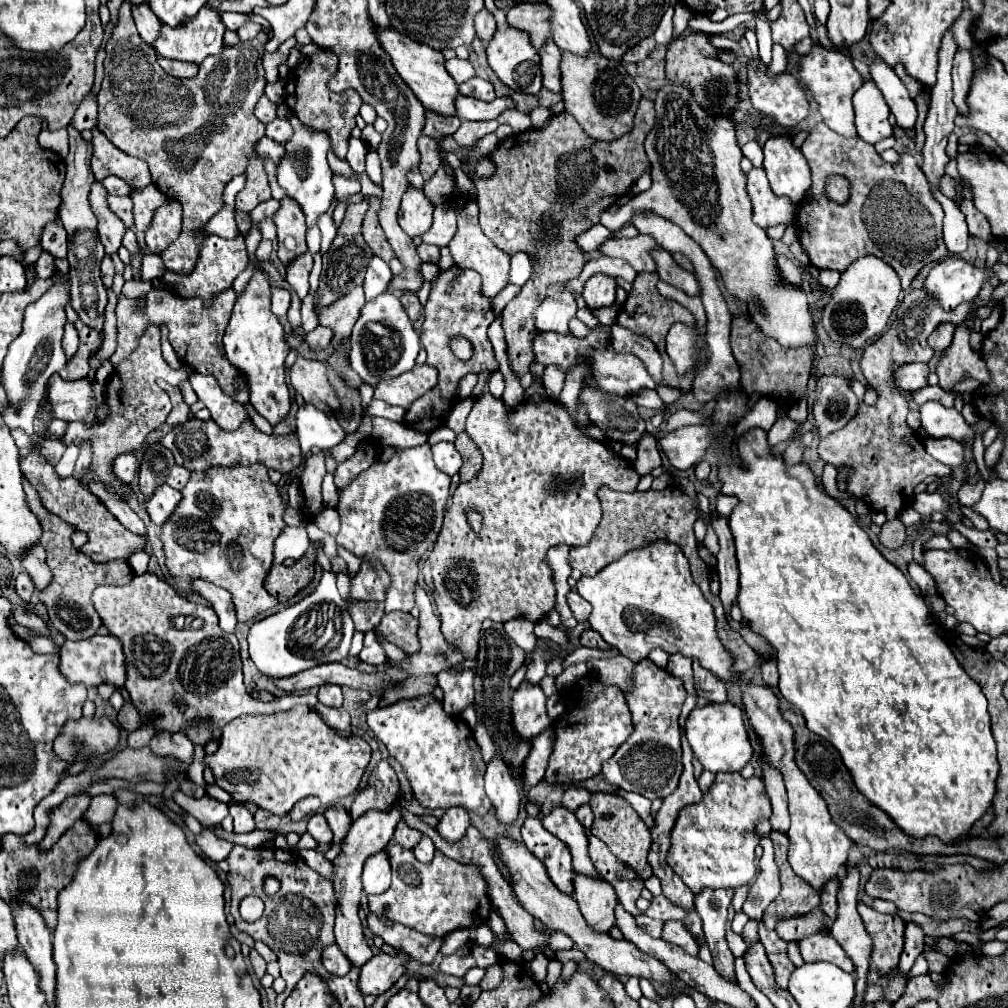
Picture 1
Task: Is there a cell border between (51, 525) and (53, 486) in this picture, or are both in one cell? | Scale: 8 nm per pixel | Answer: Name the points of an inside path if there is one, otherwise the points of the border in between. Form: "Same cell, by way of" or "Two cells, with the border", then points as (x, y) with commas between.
Two cells, with the border (23, 480), (28, 480), (37, 491), (41, 504), (50, 513), (57, 515), (62, 521), (72, 525), (75, 532)

